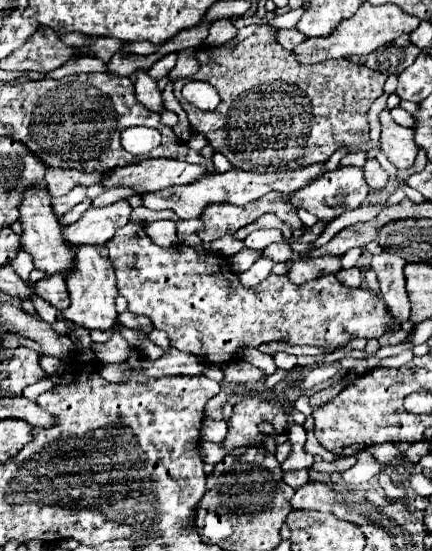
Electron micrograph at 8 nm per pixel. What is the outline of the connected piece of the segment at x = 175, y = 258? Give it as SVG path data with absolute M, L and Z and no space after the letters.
M129 221L111 241L107 241L107 249L109 259L115 265L117 289L129 301L129 311L135 315L147 315L157 329L169 335L173 347L203 357L207 365L227 365L237 357L237 349L259 347L271 341L285 341L289 345L313 345L321 347L325 353L333 353L355 337L379 339L389 331L389 327L399 323L389 315L389 309L381 297L377 297L373 291L349 289L335 275L325 275L299 287L293 285L285 275L271 273L257 287L245 289L241 287L237 273L229 269L223 257L213 253L197 253L187 245L163 249L149 239L141 223Z

